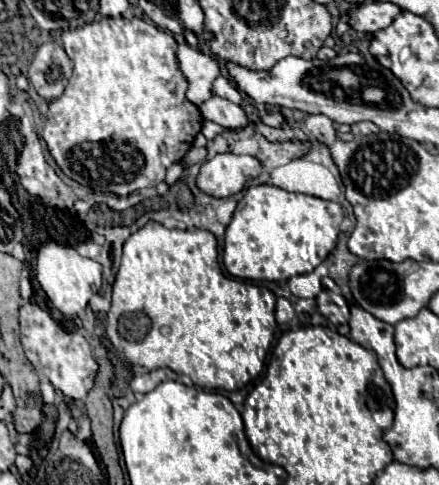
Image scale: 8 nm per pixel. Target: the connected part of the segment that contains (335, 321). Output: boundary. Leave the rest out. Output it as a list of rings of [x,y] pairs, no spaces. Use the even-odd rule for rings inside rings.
[[[323,290],[317,296],[317,306],[319,306],[319,312],[335,326],[346,324],[349,320],[349,304],[341,294]]]

